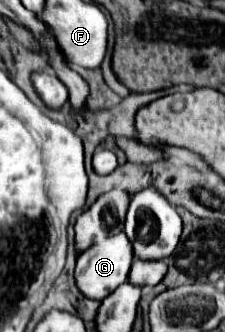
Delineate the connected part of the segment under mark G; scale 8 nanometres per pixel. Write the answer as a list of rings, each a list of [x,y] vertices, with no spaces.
[[[121,231],[119,235],[109,237],[103,243],[95,243],[95,247],[89,247],[77,257],[77,269],[75,269],[75,281],[83,295],[91,299],[105,299],[111,291],[115,291],[129,275],[133,251],[127,235]]]

